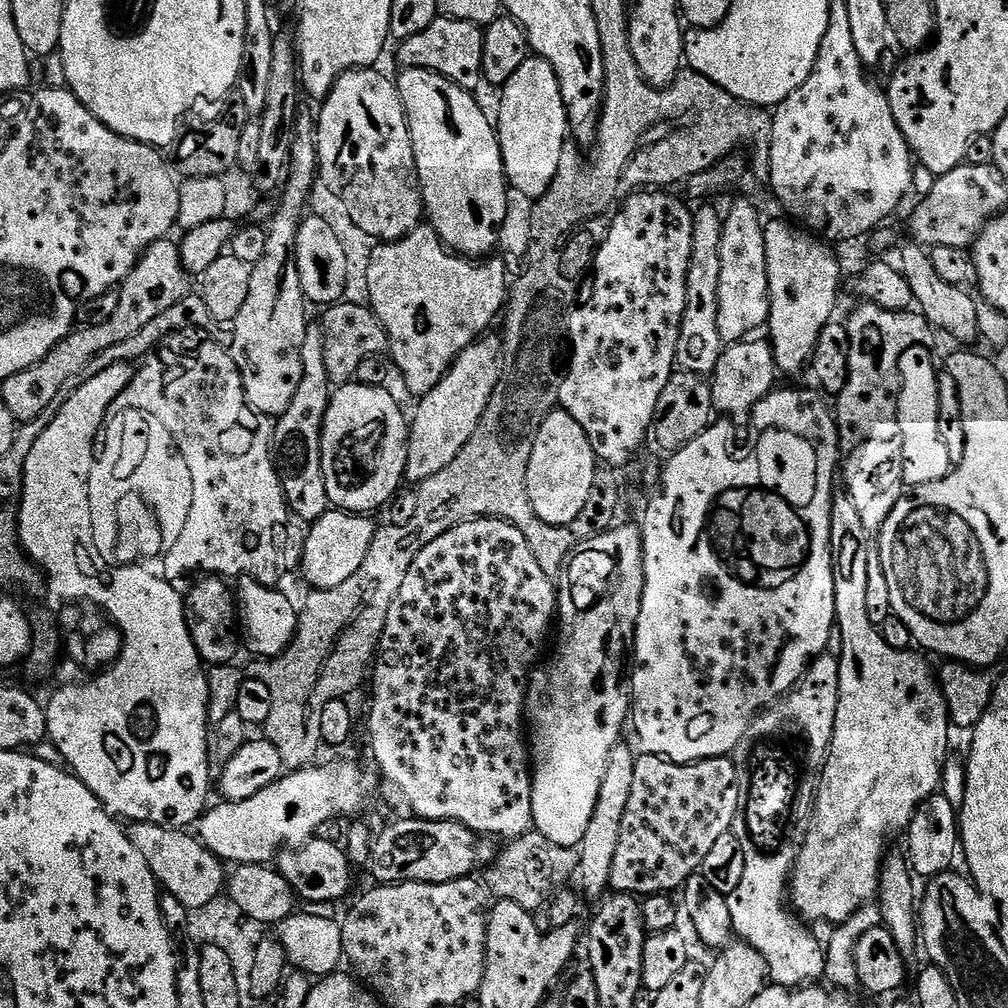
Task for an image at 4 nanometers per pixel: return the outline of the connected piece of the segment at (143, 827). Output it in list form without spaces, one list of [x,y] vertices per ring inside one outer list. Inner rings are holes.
[[[132,822],[126,831],[134,850],[146,858],[157,885],[167,895],[178,898],[188,911],[197,910],[222,896],[226,888],[226,864],[216,857],[191,831],[165,828],[162,824]],[[225,868],[225,872],[224,872]]]

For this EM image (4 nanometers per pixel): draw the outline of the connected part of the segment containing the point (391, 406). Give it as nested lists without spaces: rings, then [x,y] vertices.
[[[349,382],[346,384],[339,385],[333,391],[331,400],[328,401],[328,408],[324,411],[324,429],[320,435],[320,453],[322,454],[322,470],[324,471],[324,481],[326,482],[326,494],[328,495],[329,501],[337,509],[346,511],[348,513],[355,514],[372,514],[375,513],[375,508],[382,509],[401,491],[402,481],[404,477],[404,467],[407,464],[407,450],[408,450],[408,436],[409,436],[409,417],[404,417],[402,409],[396,405],[396,400],[387,392],[388,388],[372,387],[370,385],[364,385],[357,382]]]

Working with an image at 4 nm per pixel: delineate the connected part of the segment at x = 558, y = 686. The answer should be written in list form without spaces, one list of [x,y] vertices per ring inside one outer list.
[[[624,524],[619,528],[619,526],[613,526],[608,529],[607,532],[600,533],[597,536],[591,537],[586,541],[582,541],[577,548],[572,552],[572,555],[568,557],[567,563],[560,571],[558,577],[558,632],[560,628],[560,649],[552,656],[552,661],[543,668],[543,666],[537,667],[533,671],[529,681],[528,681],[528,698],[526,701],[526,728],[530,733],[530,760],[531,760],[531,770],[532,770],[532,822],[535,831],[541,832],[550,842],[557,843],[558,846],[575,848],[582,842],[582,838],[586,834],[586,826],[590,826],[590,818],[594,814],[594,806],[598,802],[598,790],[602,790],[602,778],[606,774],[606,766],[608,765],[608,756],[612,753],[613,748],[617,744],[621,743],[622,736],[620,736],[620,731],[623,730],[624,724],[629,723],[630,720],[630,709],[632,707],[632,698],[629,689],[626,687],[626,668],[624,672],[624,655],[629,655],[630,645],[635,641],[636,638],[636,623],[638,622],[638,614],[640,613],[640,607],[642,606],[642,590],[644,589],[644,538],[639,527],[636,528],[632,524]]]

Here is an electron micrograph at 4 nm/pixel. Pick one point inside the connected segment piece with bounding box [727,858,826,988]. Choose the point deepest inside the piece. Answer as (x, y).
(794, 956)

